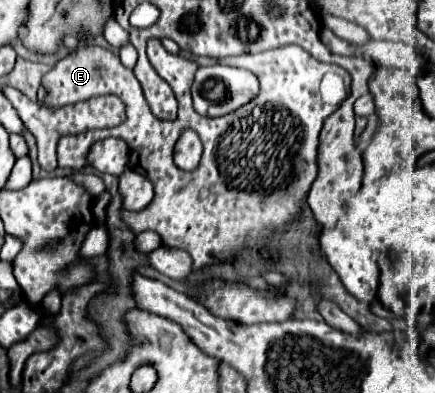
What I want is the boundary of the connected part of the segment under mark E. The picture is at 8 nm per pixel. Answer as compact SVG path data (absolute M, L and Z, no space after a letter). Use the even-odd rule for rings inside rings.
M156 38L148 40L148 58L158 76L166 80L176 94L178 118L172 122L154 118L134 72L126 68L112 50L94 44L80 46L76 52L58 60L56 66L42 76L42 88L46 90L42 104L48 108L62 108L100 94L116 94L124 100L128 112L124 124L62 136L57 146L58 166L78 171L89 165L86 154L94 142L108 137L122 138L132 152L132 160L138 160L138 166L154 184L154 198L144 210L120 210L124 224L136 234L154 230L160 234L162 244L186 250L192 256L196 270L216 258L230 256L236 248L248 242L258 242L274 226L290 222L292 216L298 214L300 200L308 194L318 174L316 150L322 122L338 108L338 104L328 104L322 98L320 82L324 74L330 72L342 76L348 90L350 74L336 64L318 62L298 46L220 58L220 64L254 72L260 82L260 92L250 104L244 104L226 116L206 118L192 108L190 98L192 76L188 74L188 68L198 68L198 64L178 54L170 54ZM188 128L194 130L204 144L202 160L198 168L190 172L174 164L176 136Z

